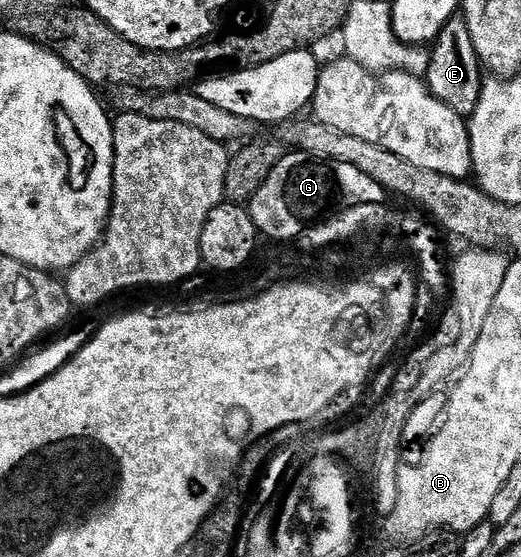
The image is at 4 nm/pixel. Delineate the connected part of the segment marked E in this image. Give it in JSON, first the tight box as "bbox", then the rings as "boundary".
{"bbox":[425,17,485,117],"boundary":[[[452,17],[443,24],[443,32],[430,48],[431,60],[425,82],[431,94],[437,96],[449,109],[458,115],[469,117],[477,109],[477,101],[483,92],[485,67],[481,62],[481,51],[475,48],[472,28],[462,17]]]}

